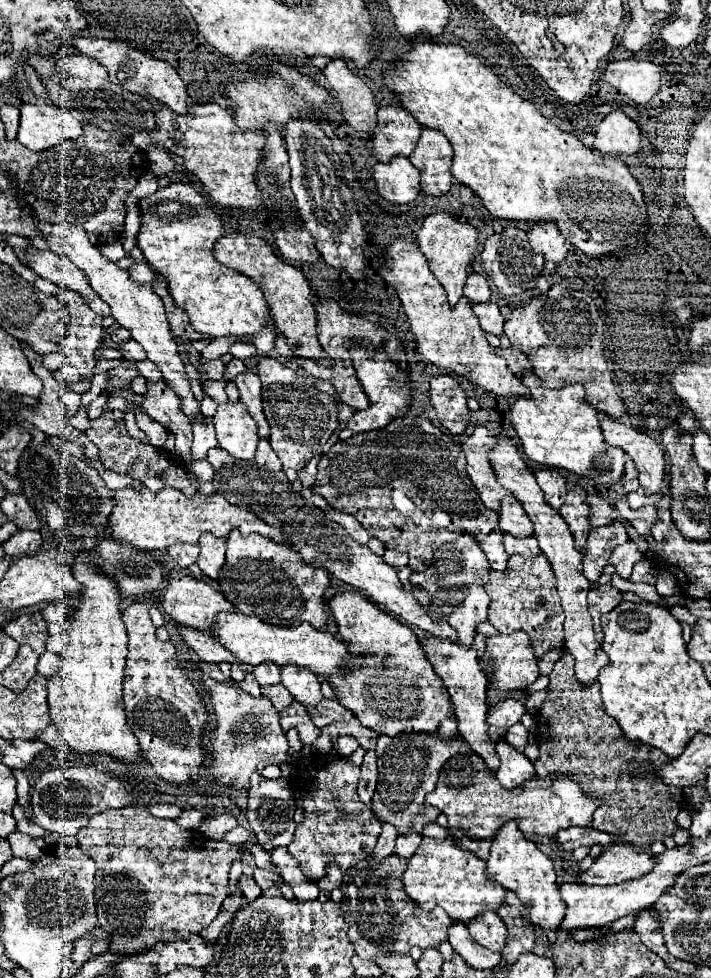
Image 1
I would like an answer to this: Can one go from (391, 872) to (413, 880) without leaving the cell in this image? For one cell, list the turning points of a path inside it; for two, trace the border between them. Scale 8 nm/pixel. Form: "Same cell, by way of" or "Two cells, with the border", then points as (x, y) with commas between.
Two cells, with the border (407, 860), (406, 869), (402, 876), (404, 892), (424, 912), (443, 908), (453, 923)

